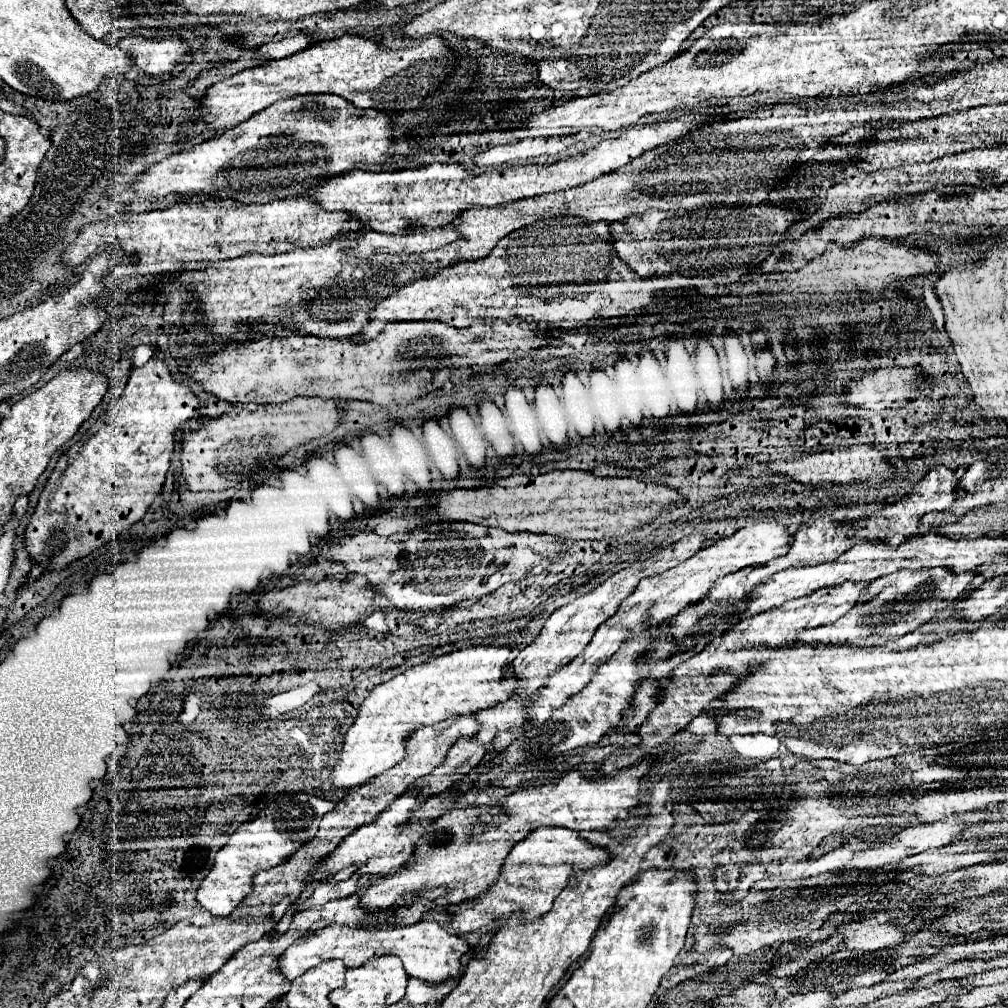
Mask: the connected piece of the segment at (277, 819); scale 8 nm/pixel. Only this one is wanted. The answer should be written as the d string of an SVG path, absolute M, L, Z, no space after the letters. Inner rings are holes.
M287 794L271 802L269 808L261 812L261 816L243 822L229 836L229 842L217 852L215 866L197 890L197 902L211 914L229 916L251 892L255 872L283 864L291 854L297 852L297 848L301 848L305 842L311 842L315 838L319 820L333 808L335 802L311 794ZM295 802L309 802L309 806L301 806Z

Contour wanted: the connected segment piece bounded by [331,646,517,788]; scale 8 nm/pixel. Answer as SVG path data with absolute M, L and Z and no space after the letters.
M471 646L439 656L427 664L407 668L389 682L375 686L363 700L359 716L347 732L331 782L341 788L361 786L405 758L405 740L417 728L431 726L453 716L475 714L477 710L505 702L517 684L517 678L509 676L509 650L509 646Z

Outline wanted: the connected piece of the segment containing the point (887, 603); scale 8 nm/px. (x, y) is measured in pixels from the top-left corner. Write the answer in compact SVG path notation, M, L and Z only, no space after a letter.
M917 570L915 574L893 574L887 578L874 580L861 594L858 604L853 610L849 610L845 616L841 616L835 624L819 626L815 630L801 632L803 644L823 644L823 646L835 646L835 644L849 644L849 646L883 646L889 640L897 640L917 629L922 623L929 622L934 614L952 604L961 594L965 594L967 586L975 574L961 574L951 576L949 570Z

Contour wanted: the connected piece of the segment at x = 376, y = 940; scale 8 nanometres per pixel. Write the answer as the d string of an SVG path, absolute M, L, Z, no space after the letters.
M421 920L405 928L389 928L389 930L377 930L377 932L331 924L315 934L307 934L307 938L299 938L299 942L289 946L283 958L279 958L279 968L283 970L283 976L287 980L295 980L325 960L339 958L349 968L355 968L355 966L367 964L373 958L393 954L403 960L403 966L411 978L419 978L425 982L443 982L449 978L457 978L461 974L461 958L469 950L471 948L467 940L455 934L449 934L437 922L427 922L427 920Z

